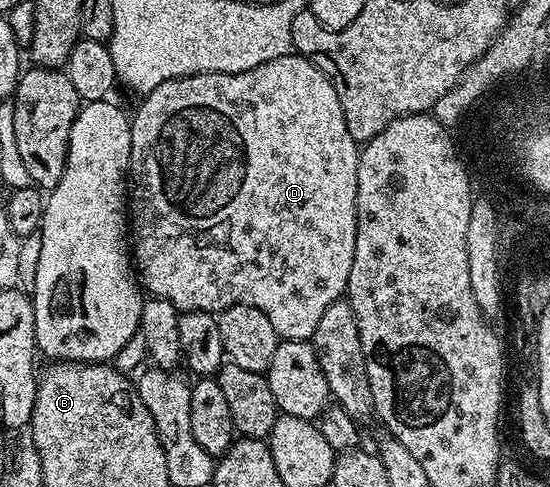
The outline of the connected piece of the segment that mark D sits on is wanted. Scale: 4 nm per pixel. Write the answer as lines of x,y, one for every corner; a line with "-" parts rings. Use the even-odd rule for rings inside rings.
293,52
286,56
278,56
274,60
266,60
264,64
258,64
258,68
250,68
246,72
237,74
191,74
185,78
166,80
162,84
158,84
158,88
154,88
149,94
143,95
141,102
144,103
137,108
136,115
133,113
130,118
132,123
130,249
134,255
134,269
143,289
153,298
170,301
180,312
201,310
207,314
219,315
220,311
231,306
253,306
266,312
266,320
270,320
270,324
274,324
274,332
280,335
281,339
290,342
311,339
314,328
318,328
318,320
322,320
322,315
326,313
326,308
330,308
330,304
334,304
334,300
345,297
350,280
350,268
354,264
354,244
356,243
356,201
358,200
358,164
360,163
361,147
356,138
350,136
350,128
346,128
346,116
342,112
342,104
338,100
338,92
332,79
325,76
309,58
304,58
301,54

